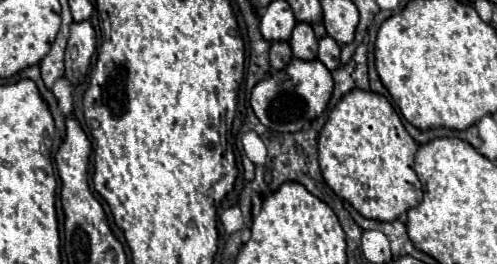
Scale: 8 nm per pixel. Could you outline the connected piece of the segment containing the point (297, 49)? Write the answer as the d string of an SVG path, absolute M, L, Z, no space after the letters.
M297 22L293 34L291 34L291 50L295 58L303 58L303 60L315 60L315 52L317 52L317 36L311 28L311 24L307 22Z

